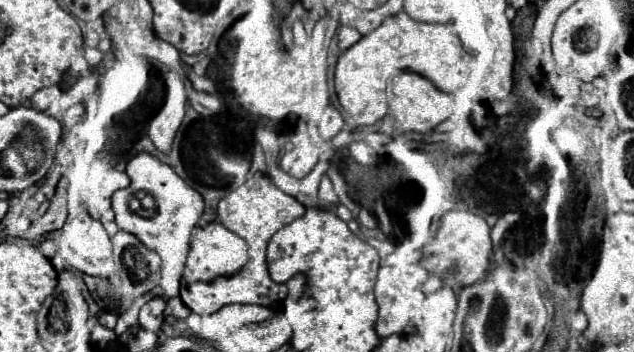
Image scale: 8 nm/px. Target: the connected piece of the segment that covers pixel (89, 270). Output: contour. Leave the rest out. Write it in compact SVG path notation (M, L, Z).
M87 213L69 217L69 221L63 227L63 235L57 239L57 255L51 261L57 271L75 269L85 275L91 275L97 279L107 279L107 281L111 281L111 277L115 277L115 273L119 273L117 265L115 265L115 257L113 257L113 245L111 245L111 239L109 239L103 223L97 219L91 219Z

